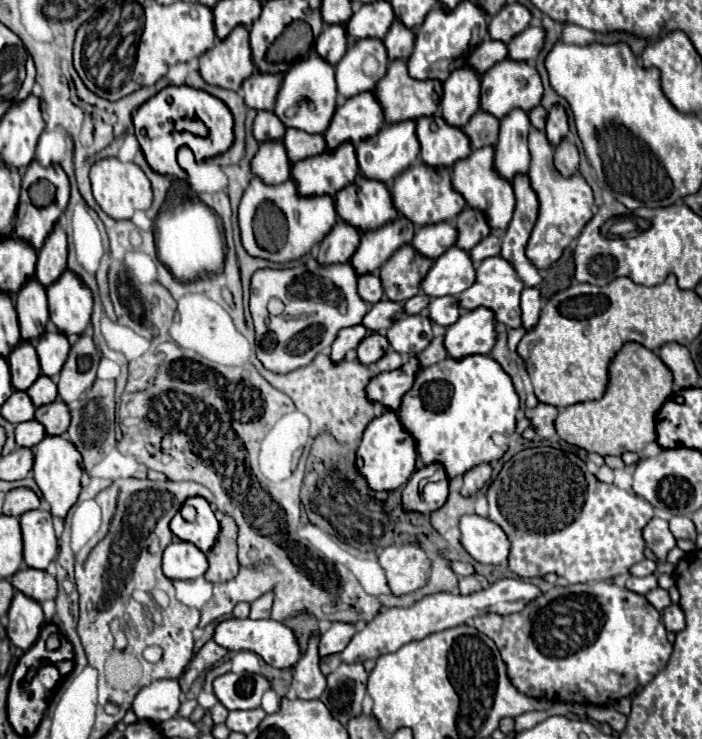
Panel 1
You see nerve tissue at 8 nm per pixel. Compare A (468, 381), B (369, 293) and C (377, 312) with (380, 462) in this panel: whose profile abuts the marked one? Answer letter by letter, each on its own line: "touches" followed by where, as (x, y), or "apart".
A: touches (411, 434)
B: apart
C: apart

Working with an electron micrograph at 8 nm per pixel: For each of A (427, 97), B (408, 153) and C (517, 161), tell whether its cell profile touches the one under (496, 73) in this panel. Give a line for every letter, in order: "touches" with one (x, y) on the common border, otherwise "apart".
A: apart
B: apart
C: touches (514, 109)

